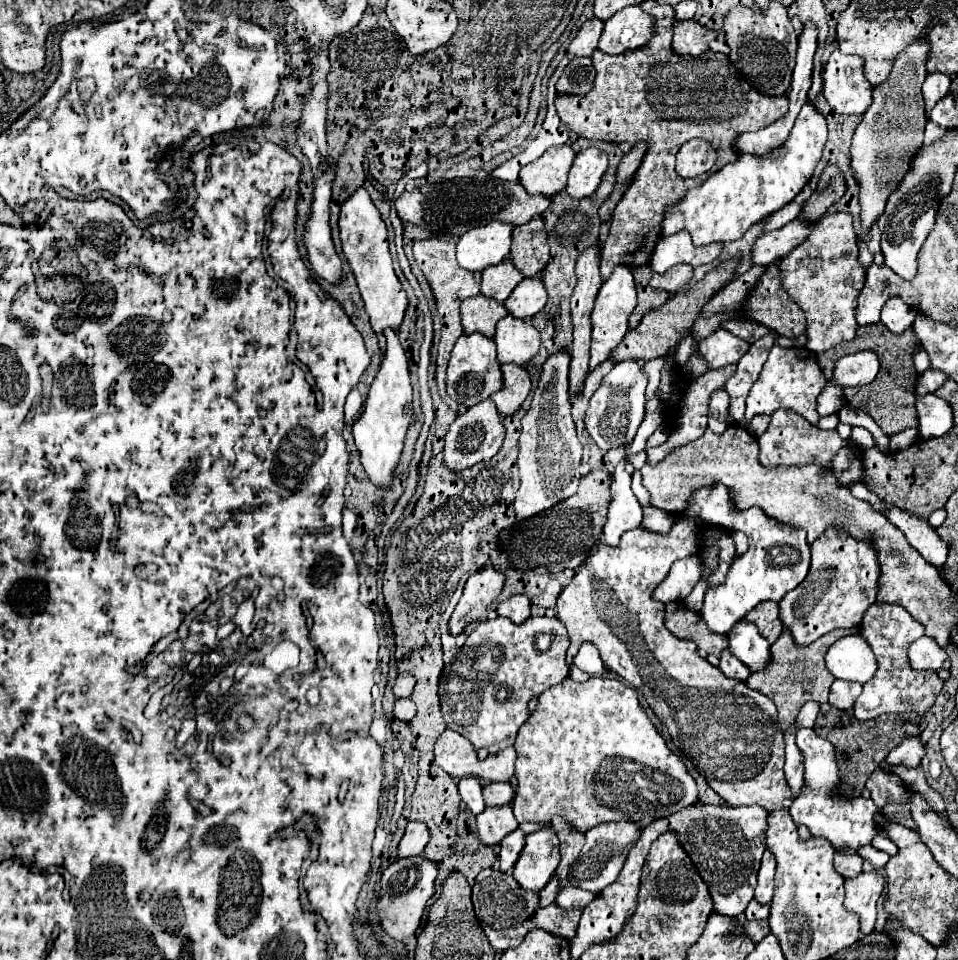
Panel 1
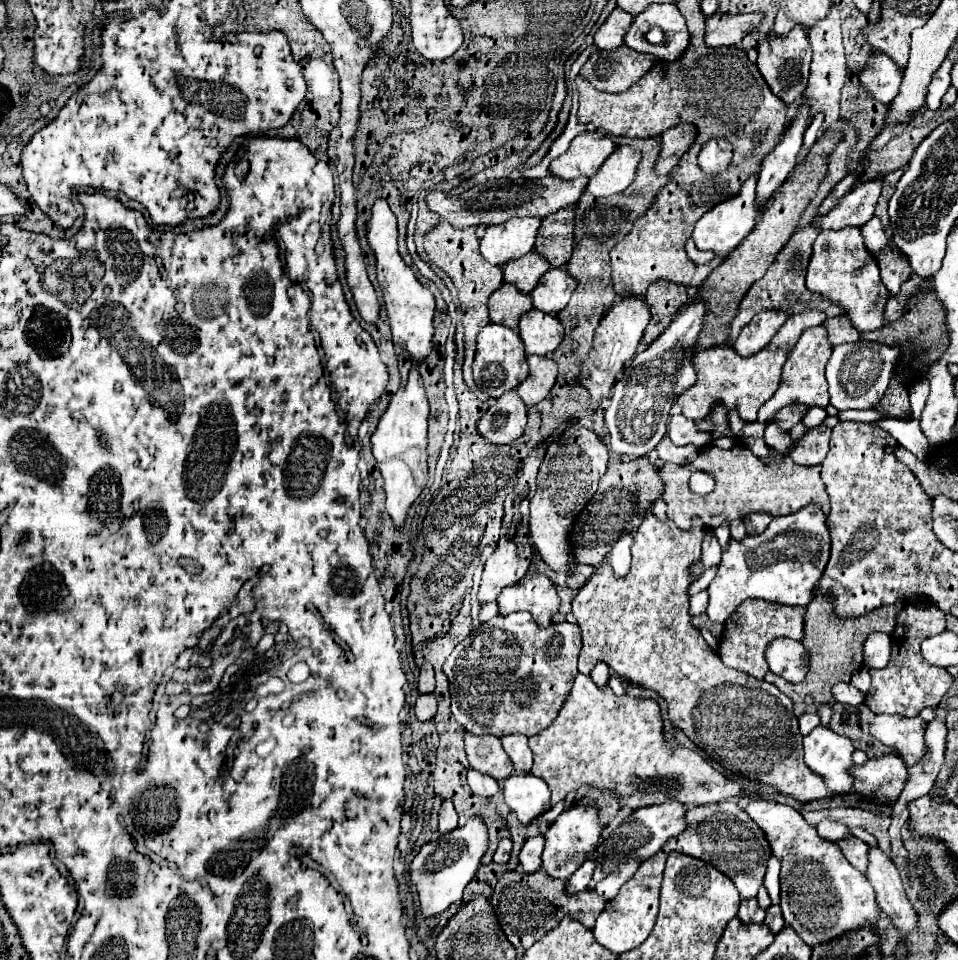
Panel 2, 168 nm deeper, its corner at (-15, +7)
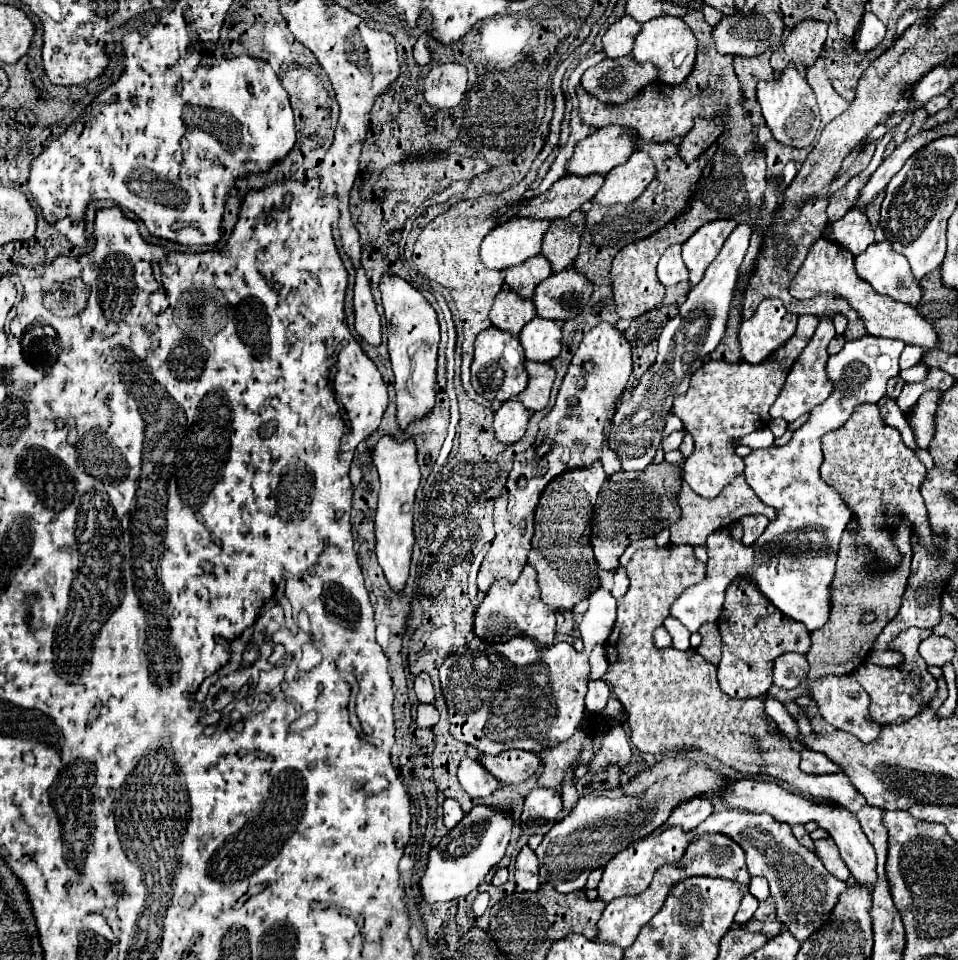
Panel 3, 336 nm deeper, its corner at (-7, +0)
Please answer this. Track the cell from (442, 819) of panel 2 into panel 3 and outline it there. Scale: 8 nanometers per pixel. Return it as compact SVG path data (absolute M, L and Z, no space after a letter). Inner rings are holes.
M446 799L444 801L444 825L446 829L454 829L464 817L464 811L462 807L454 801L454 799Z

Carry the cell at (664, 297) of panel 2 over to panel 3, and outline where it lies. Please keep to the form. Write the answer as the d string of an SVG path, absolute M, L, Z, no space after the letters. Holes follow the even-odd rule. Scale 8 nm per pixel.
M662 307L662 309L652 309L640 319L632 319L630 327L624 331L624 337L630 339L632 347L632 363L634 363L634 379L632 385L640 381L640 377L646 373L646 369L656 361L656 351L658 351L658 335L664 327L664 323L672 317L676 317L678 307Z

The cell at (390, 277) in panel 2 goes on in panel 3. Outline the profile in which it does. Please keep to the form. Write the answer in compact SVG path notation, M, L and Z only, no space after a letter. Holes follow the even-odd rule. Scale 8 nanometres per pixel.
M384 275L380 281L384 315L388 321L388 351L392 369L396 375L396 409L398 409L398 427L402 431L416 419L432 413L436 405L436 361L438 361L438 343L440 343L440 325L436 319L434 307L426 297L406 283L400 277Z

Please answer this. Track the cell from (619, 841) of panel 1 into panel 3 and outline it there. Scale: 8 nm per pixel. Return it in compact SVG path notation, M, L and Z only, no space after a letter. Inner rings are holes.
M690 799L688 803L682 803L680 807L676 807L676 811L670 815L668 823L664 823L662 829L668 829L672 825L680 825L684 827L684 831L692 831L696 829L710 813L714 811L714 805L710 799Z

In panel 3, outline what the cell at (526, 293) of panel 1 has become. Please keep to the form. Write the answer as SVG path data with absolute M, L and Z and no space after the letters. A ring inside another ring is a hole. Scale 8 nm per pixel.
M568 267L560 273L550 275L536 287L534 303L538 317L552 321L568 321L582 313L584 305L592 297L594 283Z

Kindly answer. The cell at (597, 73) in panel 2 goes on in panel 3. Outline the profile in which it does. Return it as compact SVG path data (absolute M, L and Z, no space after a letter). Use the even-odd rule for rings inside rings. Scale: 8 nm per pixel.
M630 55L620 59L604 59L590 67L582 77L582 87L602 103L626 103L636 97L642 87L652 85L658 77L654 63L636 63Z

